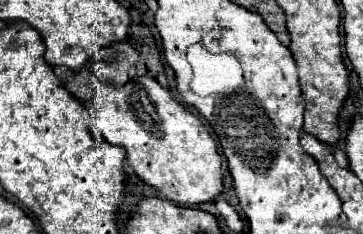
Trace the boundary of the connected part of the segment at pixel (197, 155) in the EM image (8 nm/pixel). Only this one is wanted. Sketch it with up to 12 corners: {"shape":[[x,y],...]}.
{"shape":[[152,77],[104,85],[92,123],[178,205],[216,201],[222,157]]}

